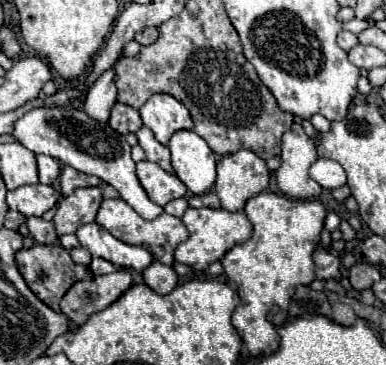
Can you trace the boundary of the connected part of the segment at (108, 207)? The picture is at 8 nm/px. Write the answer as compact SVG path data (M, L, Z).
M116 198L116 200L104 200L98 216L96 216L96 224L102 226L104 230L108 230L114 238L126 242L126 244L136 244L136 246L144 246L148 248L156 260L160 260L162 264L170 266L174 262L174 250L180 242L184 242L188 238L188 230L184 228L182 220L176 216L170 216L166 212L162 212L158 218L154 220L144 220L142 216L138 216L134 212L132 206L128 206L124 200Z

